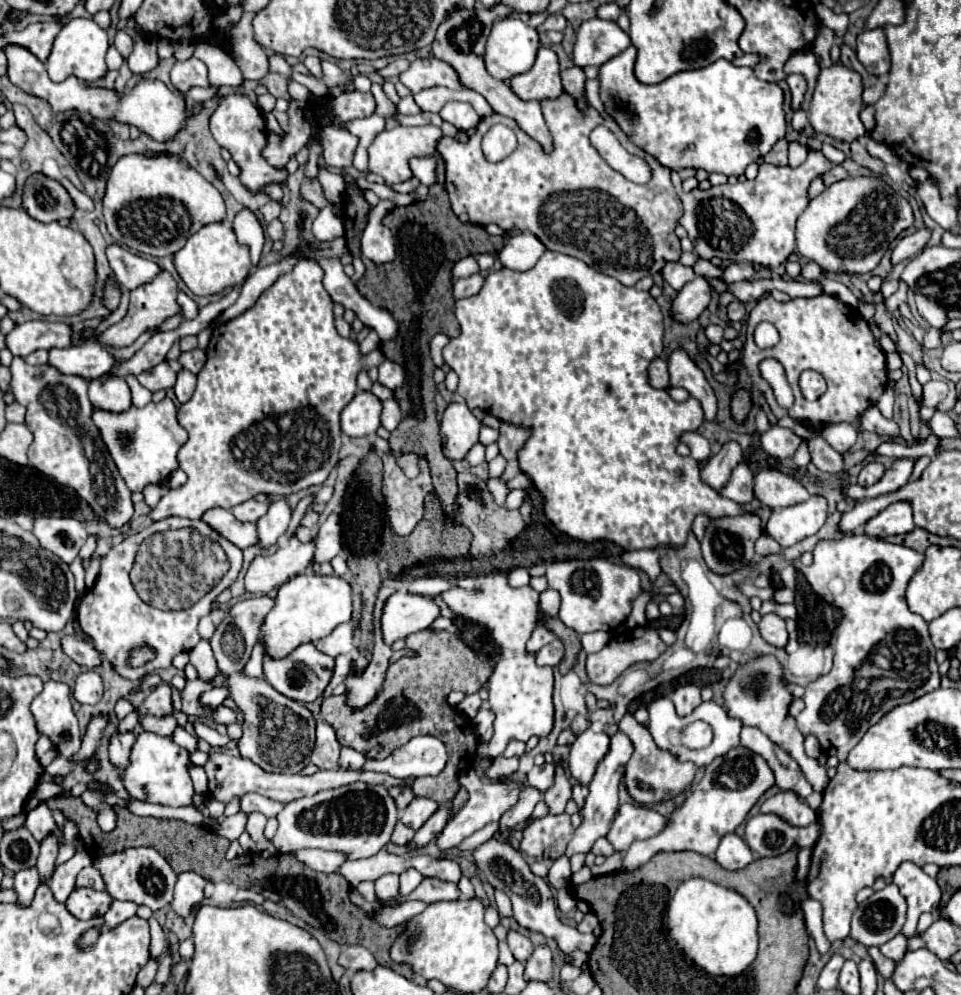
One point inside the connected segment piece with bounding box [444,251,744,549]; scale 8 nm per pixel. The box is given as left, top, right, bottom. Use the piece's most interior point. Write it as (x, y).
(563, 350)

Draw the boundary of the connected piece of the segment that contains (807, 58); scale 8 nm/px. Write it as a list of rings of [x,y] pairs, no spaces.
[[[808,51],[796,53],[796,57],[792,57],[792,61],[788,61],[788,65],[786,65],[786,73],[798,73],[806,79],[808,89],[806,89],[806,95],[804,95],[804,101],[802,101],[802,109],[808,113],[810,99],[812,99],[812,93],[814,93],[814,87],[816,87],[816,79],[818,79],[818,73],[820,73],[816,57]]]

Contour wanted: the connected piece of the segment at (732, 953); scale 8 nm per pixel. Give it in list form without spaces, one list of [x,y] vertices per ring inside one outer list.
[[[689,879],[672,897],[666,919],[668,937],[710,975],[740,975],[756,959],[756,911],[740,893],[704,879]]]

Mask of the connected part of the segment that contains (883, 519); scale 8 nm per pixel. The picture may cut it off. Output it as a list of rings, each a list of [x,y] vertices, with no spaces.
[[[894,501],[878,515],[874,515],[866,525],[864,533],[870,537],[888,537],[888,535],[904,535],[914,531],[912,521],[912,505],[910,501]]]

